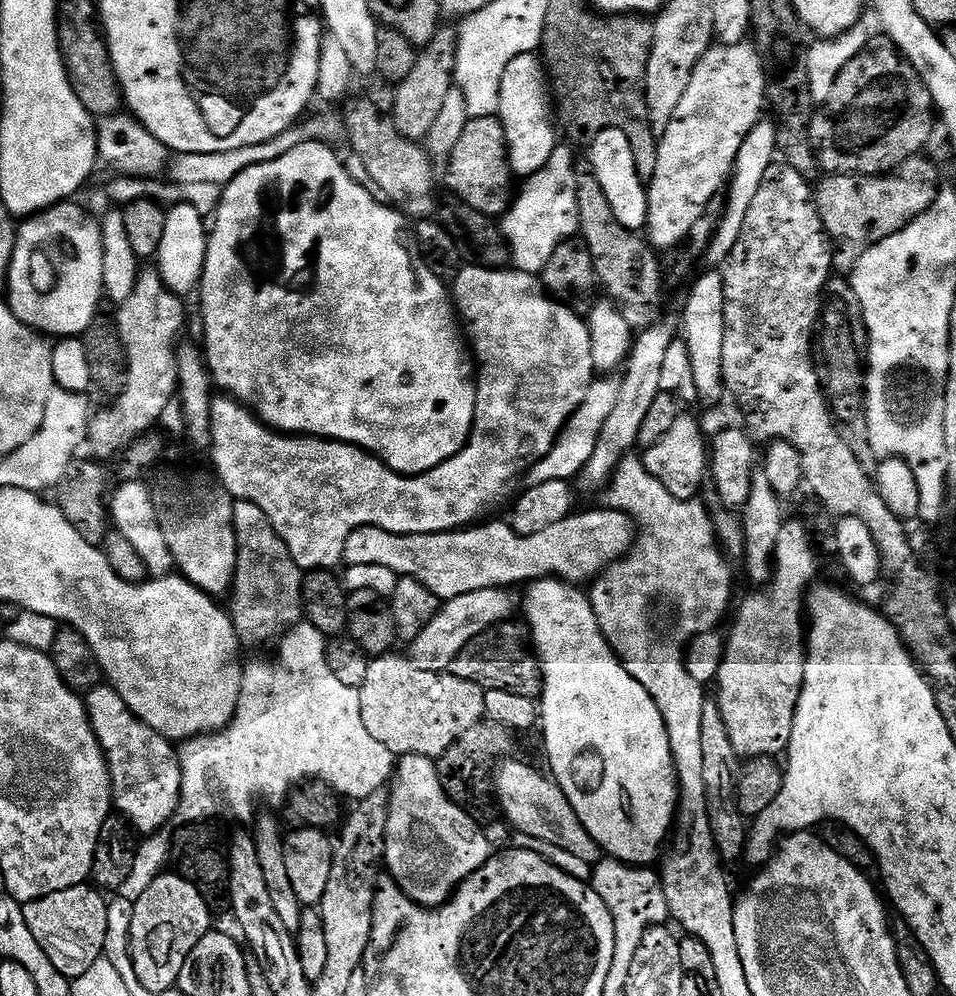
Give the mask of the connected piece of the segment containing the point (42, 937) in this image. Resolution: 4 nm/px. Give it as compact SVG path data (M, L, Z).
M79 884L23 905L30 934L34 934L34 938L38 938L38 946L46 950L46 958L50 958L61 974L69 978L84 974L104 955L109 901L95 891L99 892L95 887Z

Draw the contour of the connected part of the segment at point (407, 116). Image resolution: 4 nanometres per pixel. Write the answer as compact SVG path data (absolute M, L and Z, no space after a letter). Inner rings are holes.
M440 26L427 41L428 49L421 51L416 58L416 65L400 84L395 85L396 97L392 100L390 119L398 134L413 142L427 141L430 130L442 106L445 105L446 94L454 86L456 74L456 37L457 29Z

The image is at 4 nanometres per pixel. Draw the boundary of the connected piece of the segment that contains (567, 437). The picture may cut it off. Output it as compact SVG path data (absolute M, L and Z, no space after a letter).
M593 379L586 398L578 406L575 414L568 419L568 425L556 437L554 447L541 460L532 465L526 476L526 480L529 480L527 483L533 486L551 480L572 482L575 476L577 479L583 473L586 462L590 462L590 454L594 454L594 446L598 446L598 434L602 430L602 426L606 426L606 418L610 418L610 410L614 410L614 406L618 406L619 393L619 379Z

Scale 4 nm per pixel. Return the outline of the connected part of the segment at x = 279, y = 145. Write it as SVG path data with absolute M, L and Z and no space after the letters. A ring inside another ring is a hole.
M312 116L308 121L305 119L299 126L287 128L278 138L270 142L262 142L258 146L242 146L242 150L226 150L225 152L215 152L214 154L202 154L201 152L185 152L177 155L171 161L171 179L175 183L214 183L227 186L231 180L238 178L242 170L250 166L258 166L262 162L274 162L274 158L282 158L282 154L290 154L294 146L305 144L308 140L318 140L321 142L332 142L336 135L341 135L342 120L336 116ZM304 124L304 125L303 125ZM301 127L301 128L300 128Z

